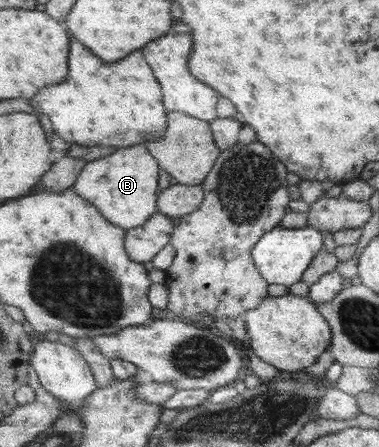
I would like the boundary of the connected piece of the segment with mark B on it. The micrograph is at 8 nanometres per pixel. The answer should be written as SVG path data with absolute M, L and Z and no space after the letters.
M140 147L118 148L112 155L90 161L78 176L73 190L94 204L110 223L126 230L140 227L158 212L159 175L161 164L148 153L149 149Z

